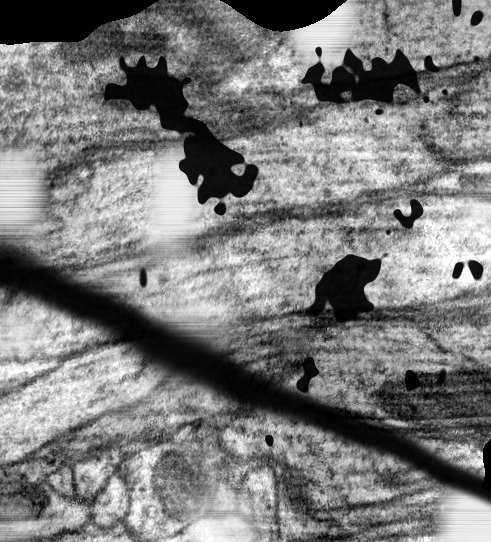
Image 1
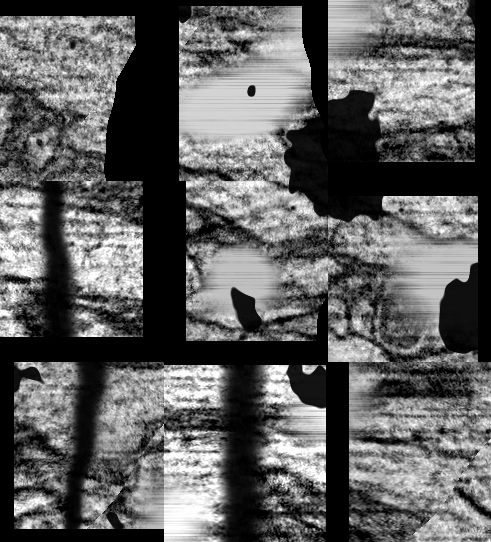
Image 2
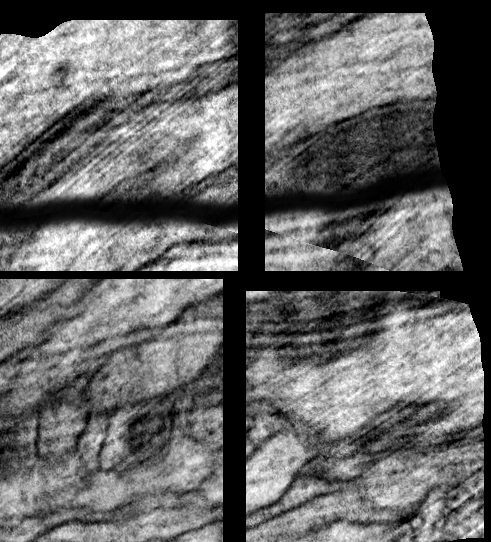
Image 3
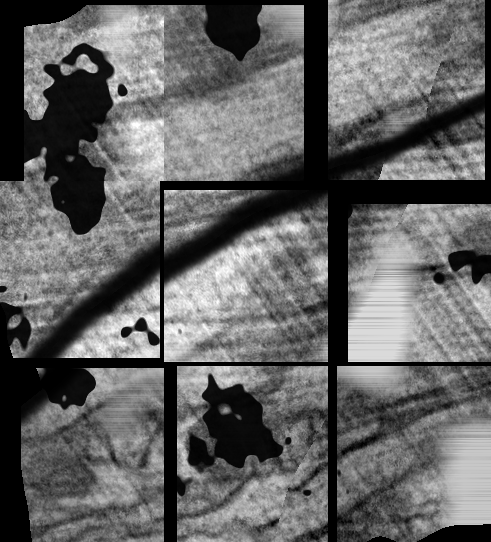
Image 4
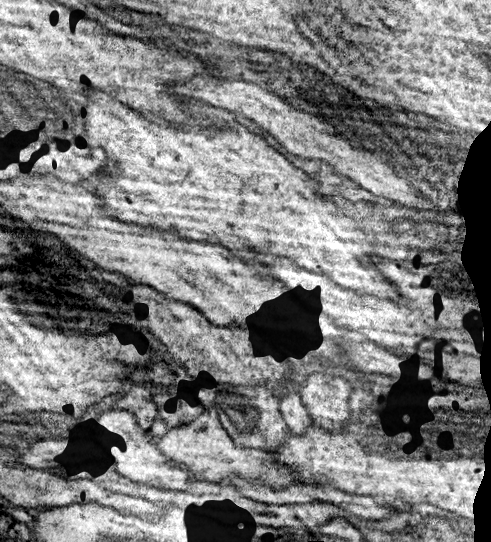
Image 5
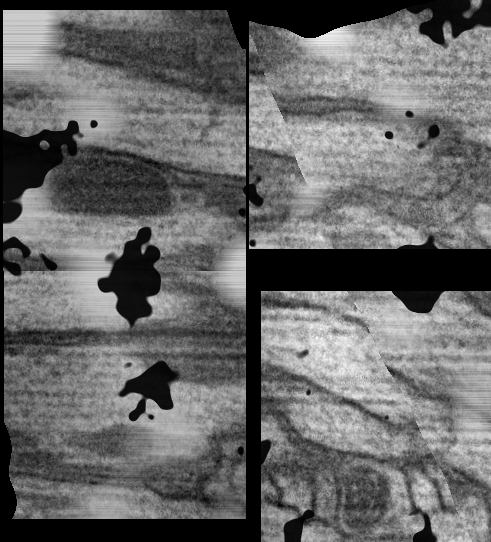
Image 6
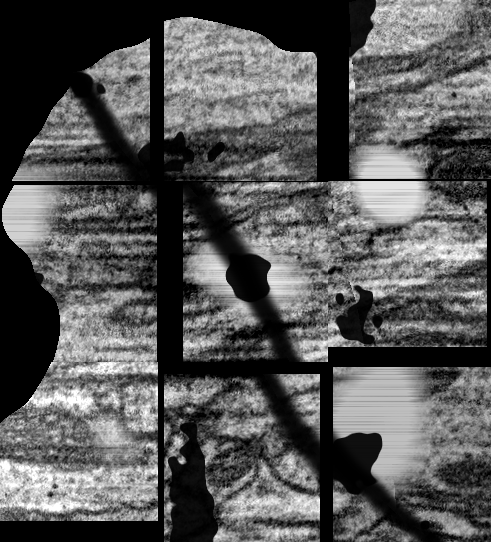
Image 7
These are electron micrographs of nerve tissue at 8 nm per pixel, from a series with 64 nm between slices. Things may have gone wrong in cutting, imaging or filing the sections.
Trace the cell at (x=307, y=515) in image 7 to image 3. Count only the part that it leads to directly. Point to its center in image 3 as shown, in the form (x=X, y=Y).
(x=187, y=462)

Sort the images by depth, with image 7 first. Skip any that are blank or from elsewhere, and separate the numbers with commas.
7, 5, 3, 6, 2, 4, 1

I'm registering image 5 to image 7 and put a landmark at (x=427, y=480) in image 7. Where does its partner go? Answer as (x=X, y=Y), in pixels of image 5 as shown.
(x=9, y=402)

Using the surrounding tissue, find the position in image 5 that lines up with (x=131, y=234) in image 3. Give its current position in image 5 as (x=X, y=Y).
(x=262, y=231)

